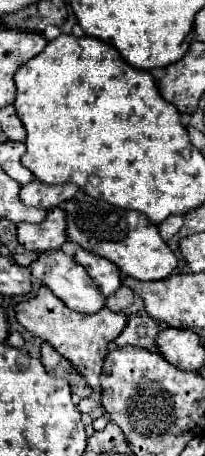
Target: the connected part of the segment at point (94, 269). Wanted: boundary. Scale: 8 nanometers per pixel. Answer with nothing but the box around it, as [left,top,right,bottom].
[75,248,121,296]

